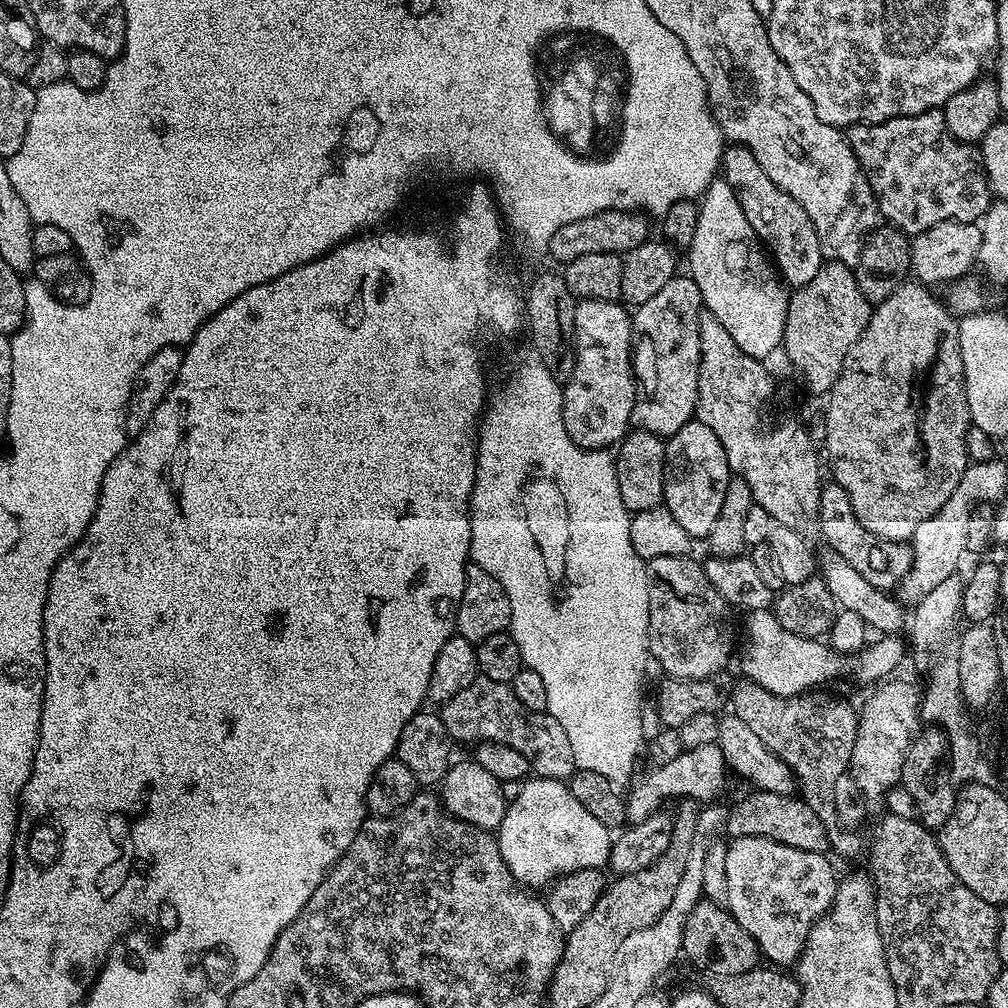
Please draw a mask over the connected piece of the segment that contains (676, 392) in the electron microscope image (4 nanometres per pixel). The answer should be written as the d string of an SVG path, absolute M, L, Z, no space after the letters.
M688 274L673 276L662 290L658 290L658 294L654 294L654 298L635 309L632 316L632 370L643 396L637 399L632 411L632 424L637 429L661 438L671 438L695 417L700 373L698 322L701 311L700 291Z

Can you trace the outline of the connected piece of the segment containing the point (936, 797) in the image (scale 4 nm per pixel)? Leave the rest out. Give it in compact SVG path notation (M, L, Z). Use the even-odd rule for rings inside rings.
M928 726L913 739L902 762L900 784L914 798L915 819L929 830L939 830L958 808L958 788L949 772L948 737L939 727Z

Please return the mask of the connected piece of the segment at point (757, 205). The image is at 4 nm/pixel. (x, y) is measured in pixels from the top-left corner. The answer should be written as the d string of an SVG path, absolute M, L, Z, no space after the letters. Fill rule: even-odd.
M725 147L722 179L734 190L742 206L742 214L746 214L746 222L750 222L756 240L770 253L785 285L792 290L802 290L817 279L821 275L820 264L825 263L818 234L806 210L802 210L802 206L798 206L798 202L794 202L790 194L786 194L778 186L774 186L770 178L766 178L766 170L758 166L758 158L754 158L748 148Z

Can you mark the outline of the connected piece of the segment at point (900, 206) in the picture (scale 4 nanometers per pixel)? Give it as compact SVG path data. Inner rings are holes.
M932 109L914 116L896 116L880 124L851 125L847 138L870 182L881 217L908 238L947 220L967 224L979 221L994 200L979 151L971 143L961 142L947 135L941 109Z

